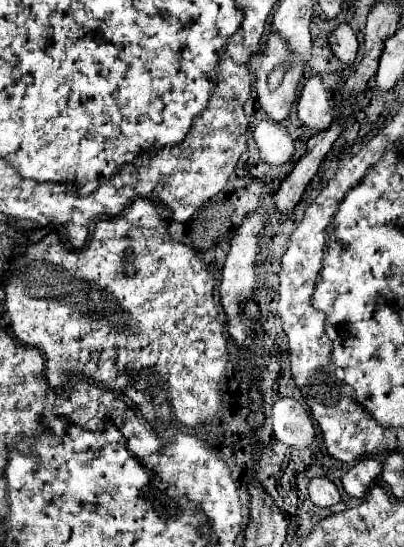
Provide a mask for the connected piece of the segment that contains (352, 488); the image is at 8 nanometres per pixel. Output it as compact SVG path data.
M371 458L359 460L345 476L343 476L343 488L349 496L365 496L365 492L369 490L371 482L381 474L383 464Z

